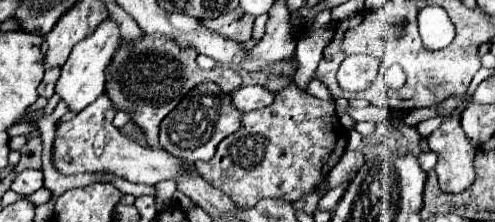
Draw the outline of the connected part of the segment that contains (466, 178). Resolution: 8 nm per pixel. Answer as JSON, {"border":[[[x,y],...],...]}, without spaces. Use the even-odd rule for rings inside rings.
{"border":[[[458,118],[446,120],[428,136],[430,150],[440,152],[436,174],[442,192],[460,194],[476,180],[474,154],[476,148],[464,136]]]}

